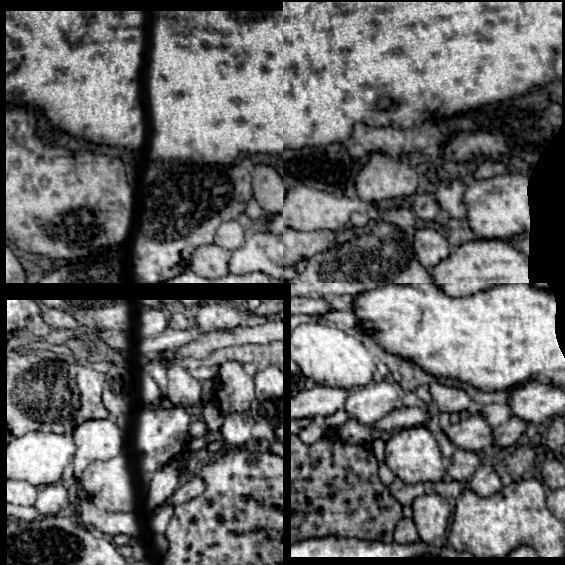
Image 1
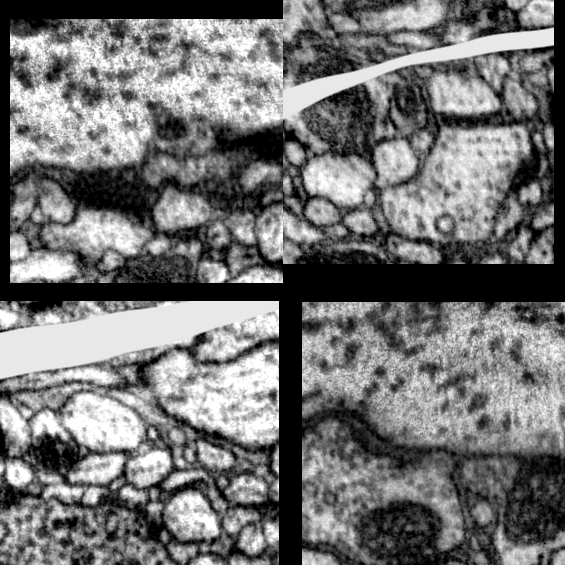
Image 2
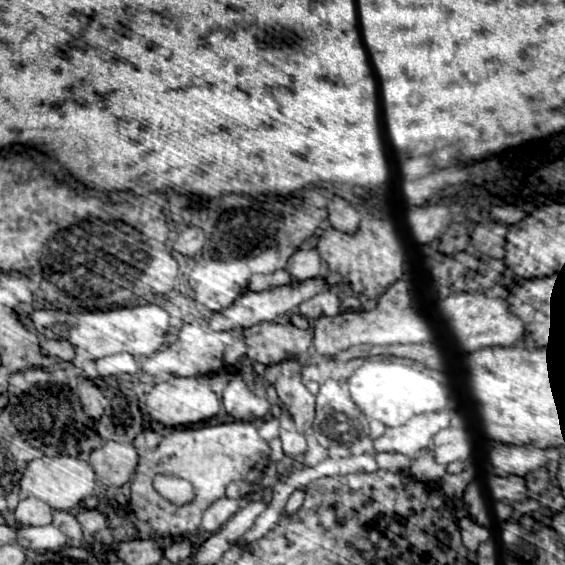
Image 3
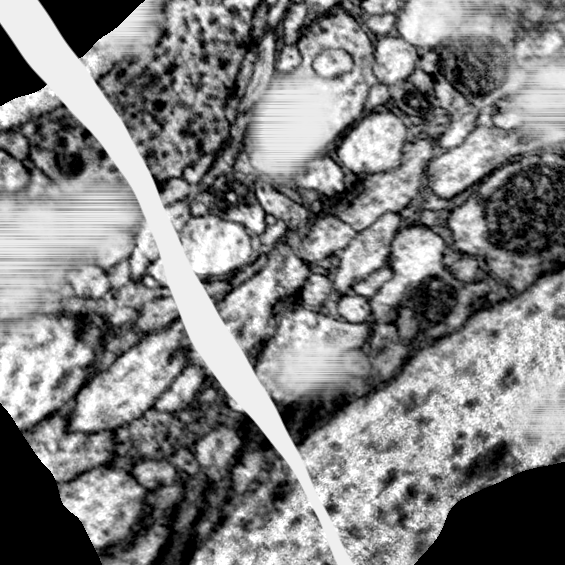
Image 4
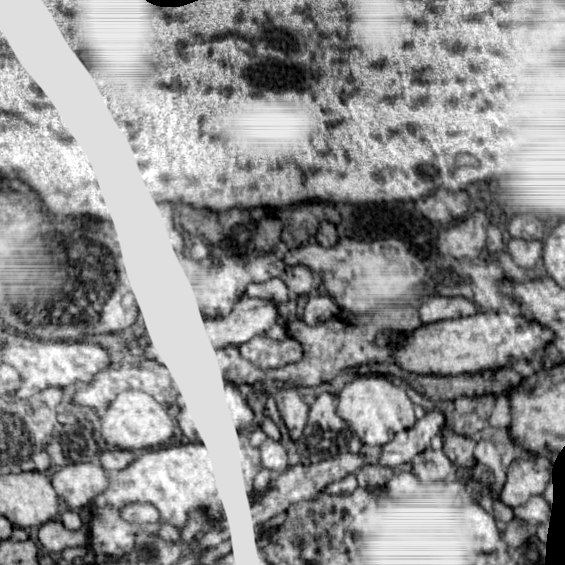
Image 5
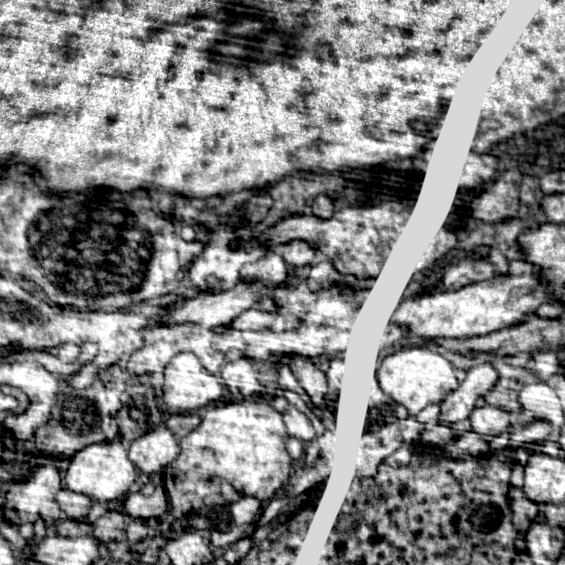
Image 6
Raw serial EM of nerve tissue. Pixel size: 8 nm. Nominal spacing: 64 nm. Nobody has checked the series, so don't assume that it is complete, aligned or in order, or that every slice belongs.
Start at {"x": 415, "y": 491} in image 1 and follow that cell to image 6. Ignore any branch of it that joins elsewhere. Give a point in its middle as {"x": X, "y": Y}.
{"x": 525, "y": 512}

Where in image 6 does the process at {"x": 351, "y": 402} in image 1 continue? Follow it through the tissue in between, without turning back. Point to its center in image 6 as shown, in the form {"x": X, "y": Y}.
{"x": 489, "y": 420}

